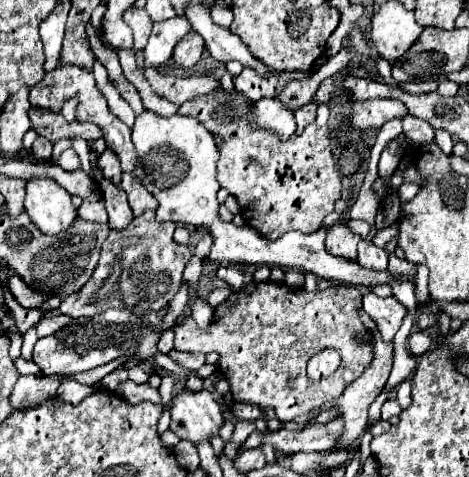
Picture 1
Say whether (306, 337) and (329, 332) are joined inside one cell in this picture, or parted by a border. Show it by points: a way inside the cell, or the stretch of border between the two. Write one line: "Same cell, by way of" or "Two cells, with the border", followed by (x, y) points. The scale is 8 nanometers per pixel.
Same cell, by way of (318, 335)

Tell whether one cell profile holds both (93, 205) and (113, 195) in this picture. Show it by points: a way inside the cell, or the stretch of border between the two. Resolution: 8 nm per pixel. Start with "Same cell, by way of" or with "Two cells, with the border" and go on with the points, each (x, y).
Two cells, with the border (99, 191), (100, 194), (102, 194), (102, 198), (104, 199), (105, 207), (109, 216), (108, 223)

